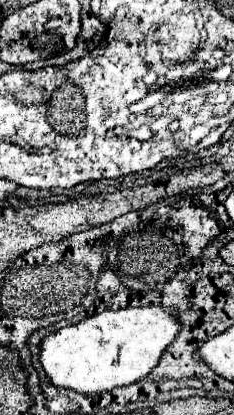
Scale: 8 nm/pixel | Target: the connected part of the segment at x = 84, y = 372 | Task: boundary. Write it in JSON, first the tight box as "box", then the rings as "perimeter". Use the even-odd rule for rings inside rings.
{"box":[38,305,178,397],"perimeter":[[[160,305],[102,311],[46,335],[38,345],[40,363],[50,385],[90,397],[144,379],[158,365],[162,351],[174,341],[178,331],[176,313]]]}

